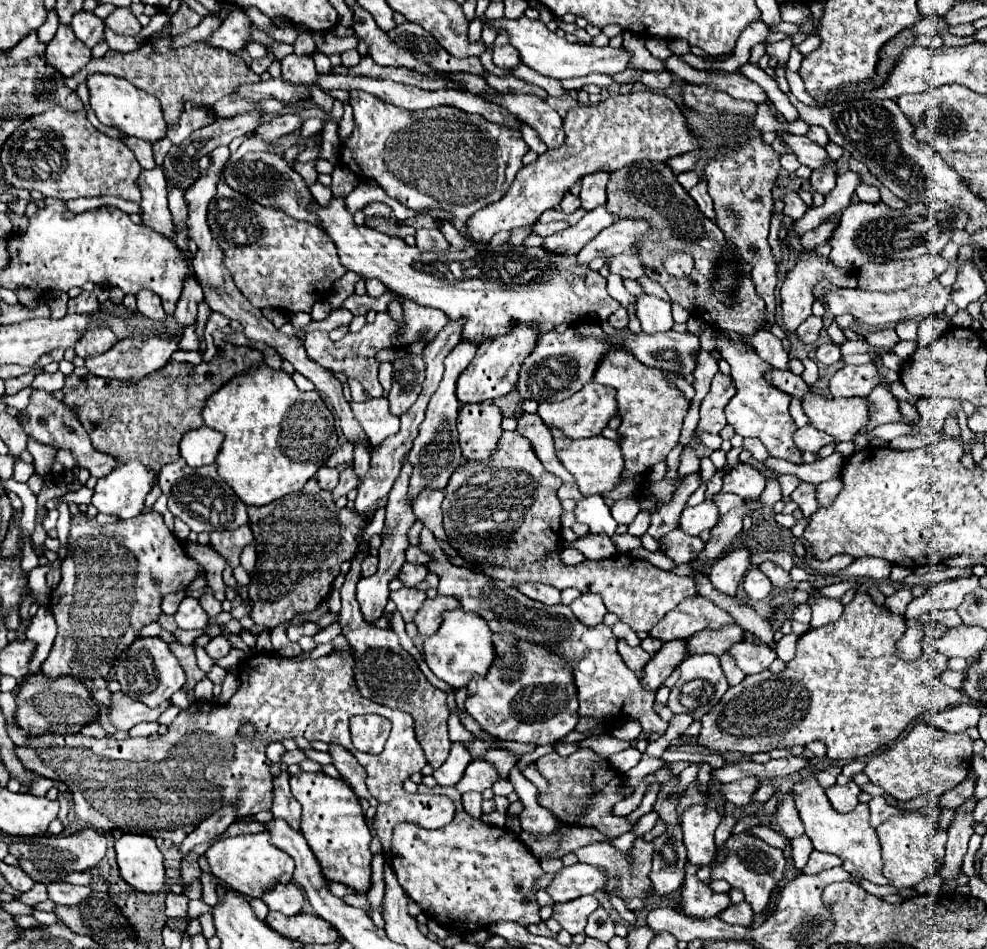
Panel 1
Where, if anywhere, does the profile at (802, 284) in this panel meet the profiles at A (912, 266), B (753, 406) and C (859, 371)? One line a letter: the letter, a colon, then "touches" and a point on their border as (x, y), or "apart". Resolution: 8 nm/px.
A: touches (856, 279)
B: apart
C: apart

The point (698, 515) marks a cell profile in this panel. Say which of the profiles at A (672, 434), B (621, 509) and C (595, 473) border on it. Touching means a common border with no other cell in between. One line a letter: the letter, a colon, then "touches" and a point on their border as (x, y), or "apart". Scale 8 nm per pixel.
A: apart
B: apart
C: apart

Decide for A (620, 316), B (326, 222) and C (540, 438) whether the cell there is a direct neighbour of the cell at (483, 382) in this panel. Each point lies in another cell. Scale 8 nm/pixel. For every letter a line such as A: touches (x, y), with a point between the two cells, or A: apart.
A: apart
B: touches (510, 332)
C: apart

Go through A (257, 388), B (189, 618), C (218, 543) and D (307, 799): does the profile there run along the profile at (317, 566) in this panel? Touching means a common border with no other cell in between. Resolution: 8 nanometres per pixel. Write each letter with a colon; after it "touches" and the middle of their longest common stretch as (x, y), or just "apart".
A: touches (282, 496)
B: apart
C: touches (251, 532)
D: apart

